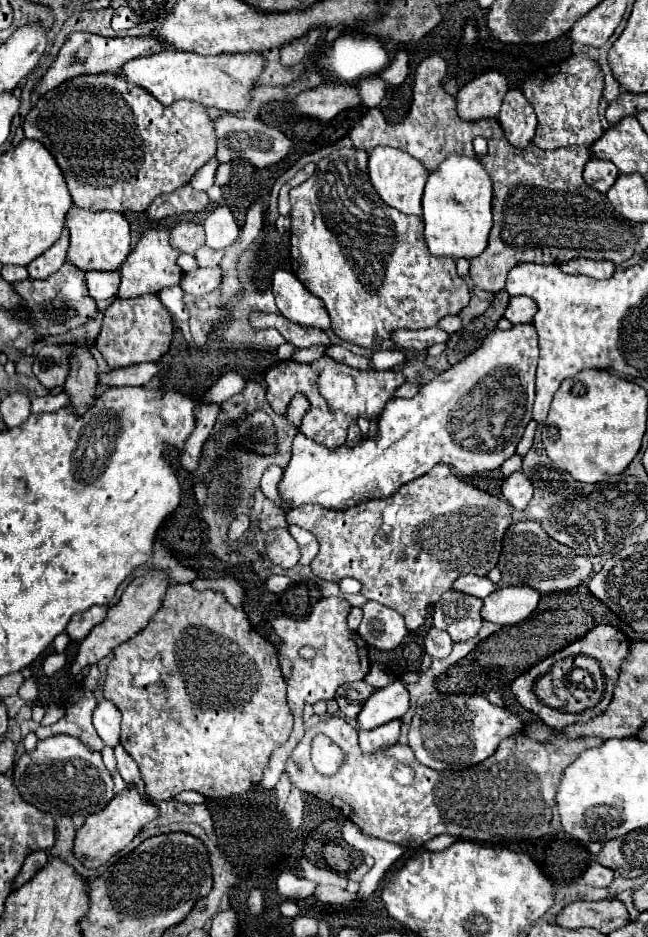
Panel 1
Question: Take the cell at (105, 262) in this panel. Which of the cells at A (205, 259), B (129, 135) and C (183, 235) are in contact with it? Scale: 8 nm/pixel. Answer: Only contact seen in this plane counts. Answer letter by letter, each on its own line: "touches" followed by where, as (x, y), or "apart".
A: apart
B: touches (98, 211)
C: apart

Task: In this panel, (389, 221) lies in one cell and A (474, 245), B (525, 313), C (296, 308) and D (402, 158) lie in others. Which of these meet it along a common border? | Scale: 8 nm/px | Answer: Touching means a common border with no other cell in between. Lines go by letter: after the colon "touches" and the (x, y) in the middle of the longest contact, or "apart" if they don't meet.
A: touches (427, 247)
B: apart
C: touches (314, 295)
D: touches (379, 195)

